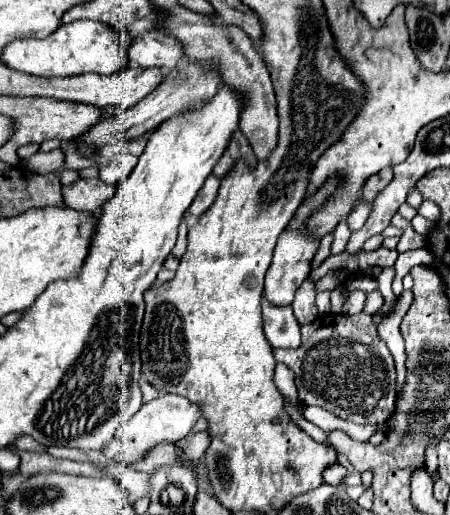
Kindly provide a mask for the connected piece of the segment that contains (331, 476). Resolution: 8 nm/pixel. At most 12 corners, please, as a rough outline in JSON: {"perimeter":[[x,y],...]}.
{"perimeter":[[328,466],[322,480],[332,486],[340,486],[346,476],[344,466]]}

